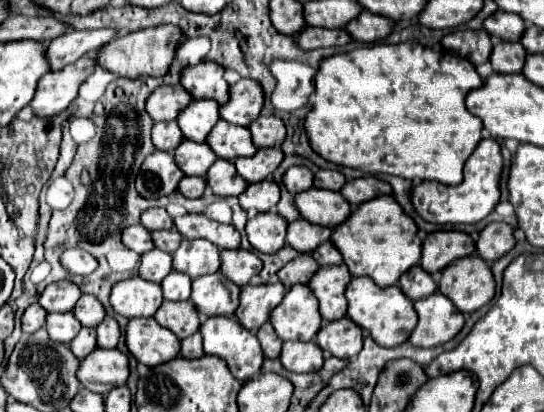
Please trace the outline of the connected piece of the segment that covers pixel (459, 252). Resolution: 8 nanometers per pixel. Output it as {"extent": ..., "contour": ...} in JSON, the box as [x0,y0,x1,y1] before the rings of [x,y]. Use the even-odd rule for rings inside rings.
{"extent":[421,230,475,276],"contour":[[[435,230],[423,242],[421,266],[431,272],[431,276],[439,276],[445,266],[453,260],[475,254],[475,242],[467,232],[461,230]]]}

